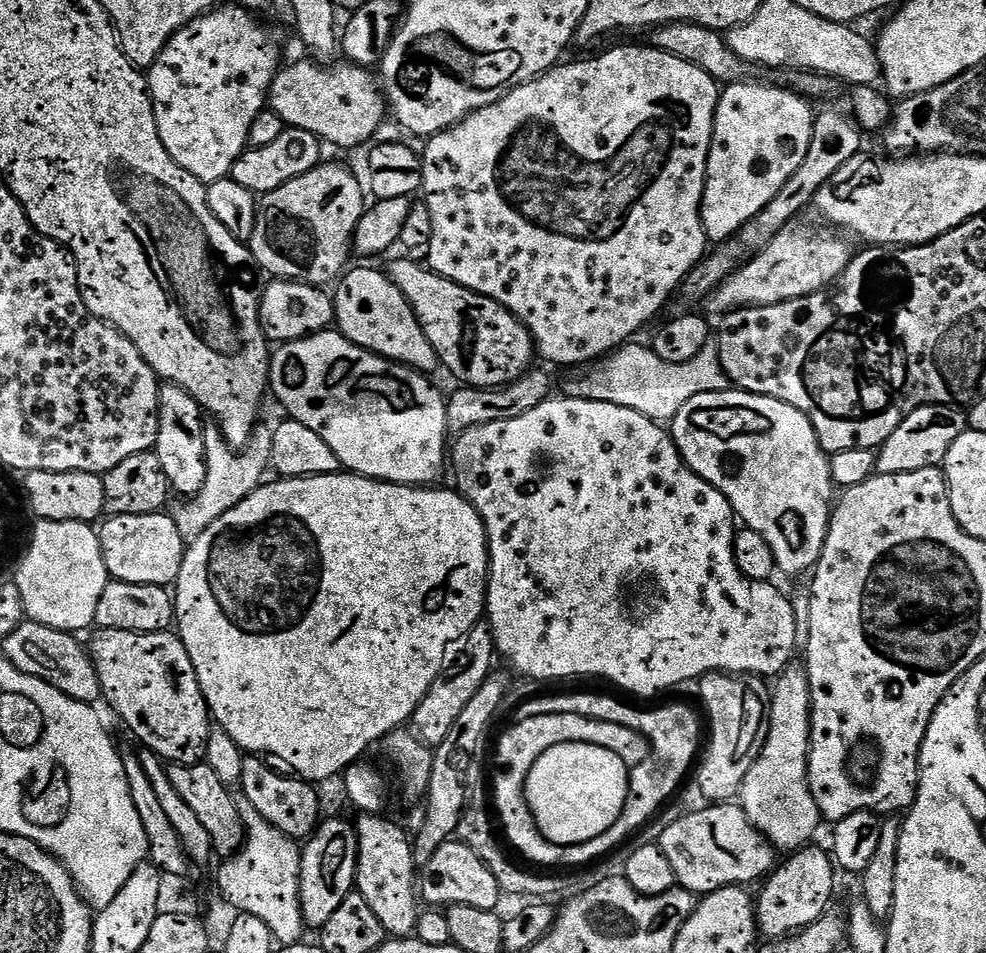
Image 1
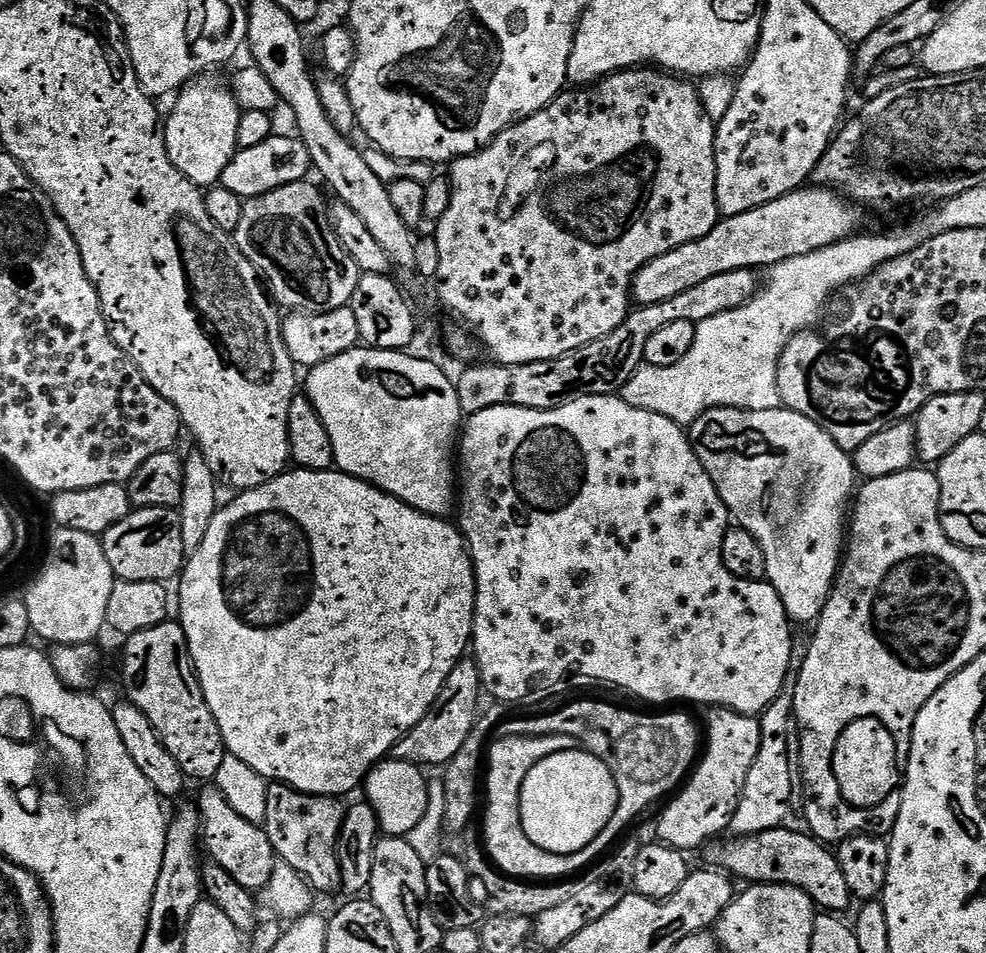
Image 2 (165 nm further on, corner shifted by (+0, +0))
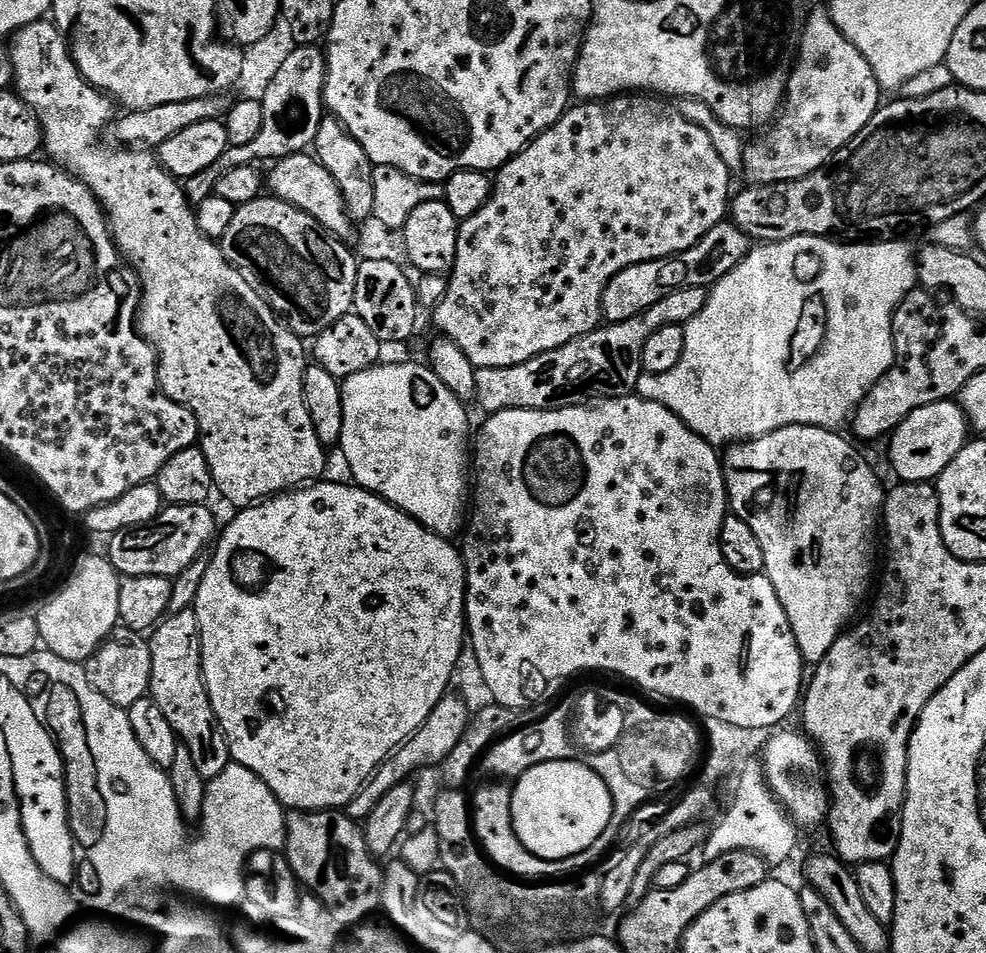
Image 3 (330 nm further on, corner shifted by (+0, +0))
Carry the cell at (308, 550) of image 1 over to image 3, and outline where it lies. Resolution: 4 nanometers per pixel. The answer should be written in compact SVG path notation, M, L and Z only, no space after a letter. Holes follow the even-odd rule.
M312 482L307 486L301 486L290 492L282 492L278 496L260 501L259 504L244 506L239 509L240 517L236 521L227 525L224 538L217 546L215 552L207 557L204 564L202 582L196 591L194 607L200 616L200 626L204 638L204 652L200 656L200 665L204 671L204 685L208 687L208 696L212 700L214 710L218 714L220 724L224 728L224 737L228 743L228 750L233 760L240 760L246 770L258 774L262 782L270 786L270 790L279 798L285 809L298 812L322 812L325 810L344 810L348 803L362 790L362 786L376 773L377 766L392 753L398 745L403 744L414 733L419 732L426 718L438 706L438 702L443 696L449 695L450 688L448 683L452 680L452 675L456 672L456 663L460 660L460 651L466 648L466 609L464 598L466 595L466 577L464 575L464 557L461 549L456 548L451 539L434 534L428 528L424 528L413 516L407 516L401 508L395 508L393 504L388 504L380 496L366 491L365 488L357 486L355 483L348 484L324 484L325 482Z

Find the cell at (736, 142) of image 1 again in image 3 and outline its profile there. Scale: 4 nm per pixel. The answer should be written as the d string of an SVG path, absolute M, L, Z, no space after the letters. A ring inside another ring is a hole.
M809 11L798 36L798 59L788 78L788 90L782 111L775 117L771 127L764 130L769 132L761 131L757 140L744 144L742 173L748 179L745 181L752 186L781 184L809 176L814 170L827 164L831 156L842 150L846 142L850 142L864 129L866 122L874 118L881 103L882 89L874 78L874 70L870 70L870 62L866 62L862 53L840 33L827 11Z

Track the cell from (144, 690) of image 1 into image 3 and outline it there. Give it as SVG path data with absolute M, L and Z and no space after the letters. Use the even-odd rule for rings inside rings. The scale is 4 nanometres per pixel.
M190 607L162 624L159 625L160 633L156 637L152 636L150 640L152 647L150 695L158 698L162 710L170 714L173 724L186 734L186 738L190 738L198 770L209 776L222 770L222 766L226 766L230 753L224 737L224 728L208 696L208 687L204 685L204 671L200 665L200 656L204 652L200 616L196 613L195 607Z

